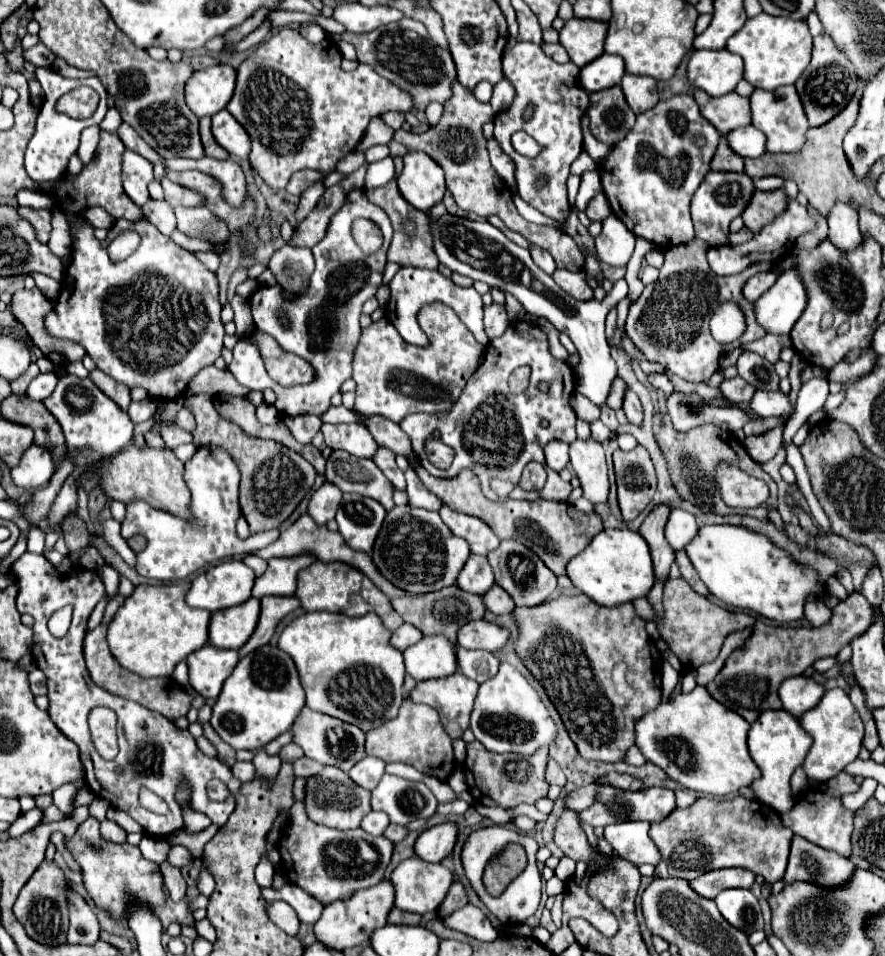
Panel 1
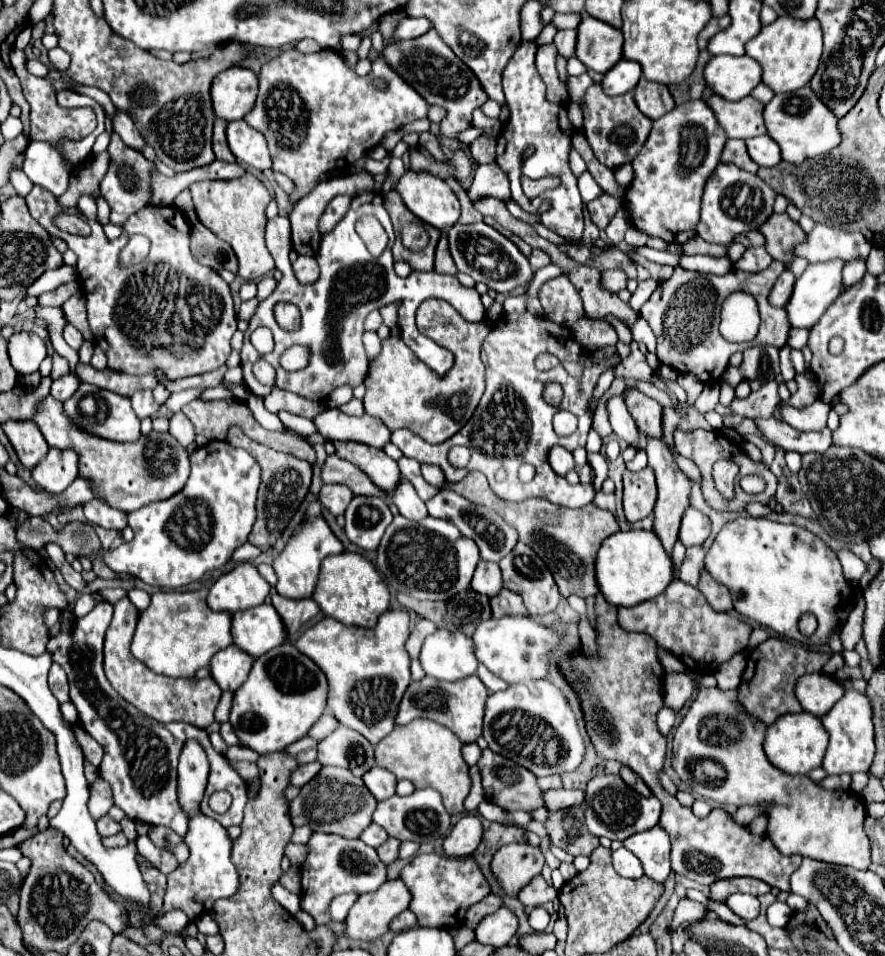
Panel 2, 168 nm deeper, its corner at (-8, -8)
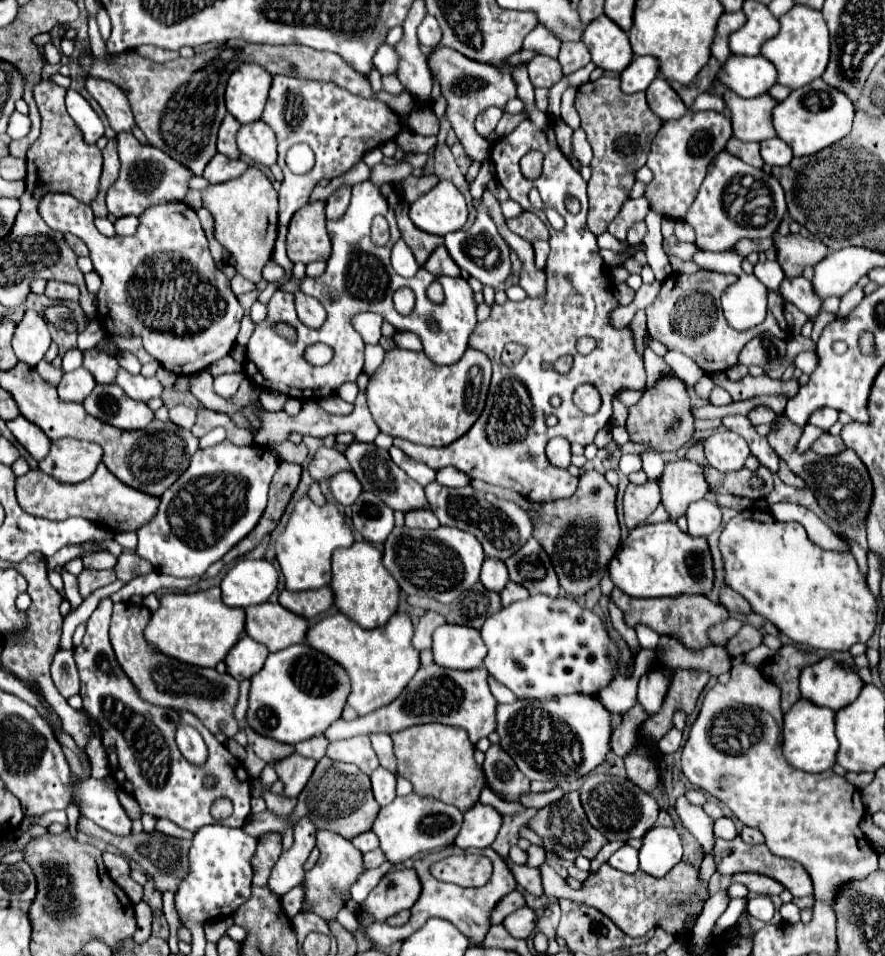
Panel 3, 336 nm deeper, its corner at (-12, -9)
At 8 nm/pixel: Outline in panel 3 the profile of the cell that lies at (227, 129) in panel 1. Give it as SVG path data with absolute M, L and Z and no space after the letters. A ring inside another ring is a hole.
M262 121L242 125L236 141L240 153L254 163L260 163L264 167L272 167L276 163L276 137Z

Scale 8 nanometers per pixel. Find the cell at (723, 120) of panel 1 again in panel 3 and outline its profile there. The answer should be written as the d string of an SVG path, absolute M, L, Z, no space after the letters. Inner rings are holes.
M726 91L724 103L732 113L734 137L740 141L764 141L776 137L772 125L772 107L776 101L770 95L758 95L752 99L740 99L732 91Z

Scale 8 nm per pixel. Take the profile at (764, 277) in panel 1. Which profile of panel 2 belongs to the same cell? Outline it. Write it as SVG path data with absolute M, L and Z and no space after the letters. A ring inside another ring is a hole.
M786 268L786 270L780 274L780 278L776 280L774 288L772 288L770 304L772 304L772 306L780 306L780 308L784 308L784 306L788 304L788 298L792 296L794 282L796 282L796 276Z

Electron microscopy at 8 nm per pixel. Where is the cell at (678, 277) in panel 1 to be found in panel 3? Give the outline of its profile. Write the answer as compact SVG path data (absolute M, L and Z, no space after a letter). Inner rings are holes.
M696 271L692 275L680 273L670 275L666 281L662 281L662 289L652 305L646 307L648 317L648 333L658 339L666 349L680 351L688 355L706 375L724 373L732 365L738 363L738 353L742 347L756 335L770 331L778 339L788 339L788 325L784 319L784 301L778 291L768 291L768 315L766 321L760 323L760 327L750 331L734 331L728 327L722 307L720 307L720 295L724 289L732 283L736 283L738 277L730 273L716 273L716 271Z

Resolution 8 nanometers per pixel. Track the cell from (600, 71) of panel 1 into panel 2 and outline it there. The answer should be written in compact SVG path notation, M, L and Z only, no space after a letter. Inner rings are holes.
M622 60L620 64L616 64L612 70L608 70L604 74L602 80L602 88L608 96L618 96L618 94L626 94L630 90L636 88L638 80L640 80L640 64L632 62L632 60Z

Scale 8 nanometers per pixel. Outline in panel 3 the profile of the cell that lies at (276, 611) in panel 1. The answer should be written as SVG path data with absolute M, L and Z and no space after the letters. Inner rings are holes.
M322 587L316 591L300 591L300 593L284 589L278 595L278 603L304 619L312 619L318 613L324 613L332 607L332 591L330 587Z

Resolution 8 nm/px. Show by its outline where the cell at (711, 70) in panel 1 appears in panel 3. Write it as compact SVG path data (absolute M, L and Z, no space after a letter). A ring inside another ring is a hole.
M732 55L720 67L716 79L740 97L756 97L776 83L776 67L762 55Z

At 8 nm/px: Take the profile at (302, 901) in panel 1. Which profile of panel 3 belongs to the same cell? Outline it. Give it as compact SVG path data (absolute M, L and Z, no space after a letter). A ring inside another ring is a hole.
M385 861L384 865L380 865L378 869L370 869L362 875L362 879L358 879L352 885L352 899L358 903L364 903L364 899L368 897L368 893L376 887L376 883L382 879L384 873L388 873L393 868L392 863Z

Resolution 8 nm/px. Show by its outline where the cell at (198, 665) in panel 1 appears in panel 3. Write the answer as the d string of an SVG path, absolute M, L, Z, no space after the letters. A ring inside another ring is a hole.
M242 637L226 655L226 671L232 675L236 681L250 679L254 673L258 673L268 657L268 649L254 639Z

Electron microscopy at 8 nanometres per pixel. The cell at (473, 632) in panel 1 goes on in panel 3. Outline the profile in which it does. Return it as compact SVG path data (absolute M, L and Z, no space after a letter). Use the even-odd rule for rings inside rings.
M534 595L530 599L516 601L500 609L500 613L490 615L480 629L480 635L488 647L484 667L492 677L496 677L508 689L512 689L514 695L518 697L542 699L542 697L568 695L568 693L584 693L596 697L598 689L610 681L614 663L620 657L600 617L594 611L580 607L574 599L564 595L556 599L548 595Z

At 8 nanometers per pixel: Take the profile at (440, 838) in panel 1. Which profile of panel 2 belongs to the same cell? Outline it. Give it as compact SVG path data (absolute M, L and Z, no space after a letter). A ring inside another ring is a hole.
M474 814L462 816L450 830L448 838L444 840L444 854L454 856L454 858L464 858L470 856L478 844L482 842L482 822Z

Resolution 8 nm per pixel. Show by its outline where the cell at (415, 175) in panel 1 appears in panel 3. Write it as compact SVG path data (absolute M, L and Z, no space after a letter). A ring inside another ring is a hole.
M440 181L428 193L410 203L412 223L432 235L446 235L464 227L468 207L462 193L450 181Z

